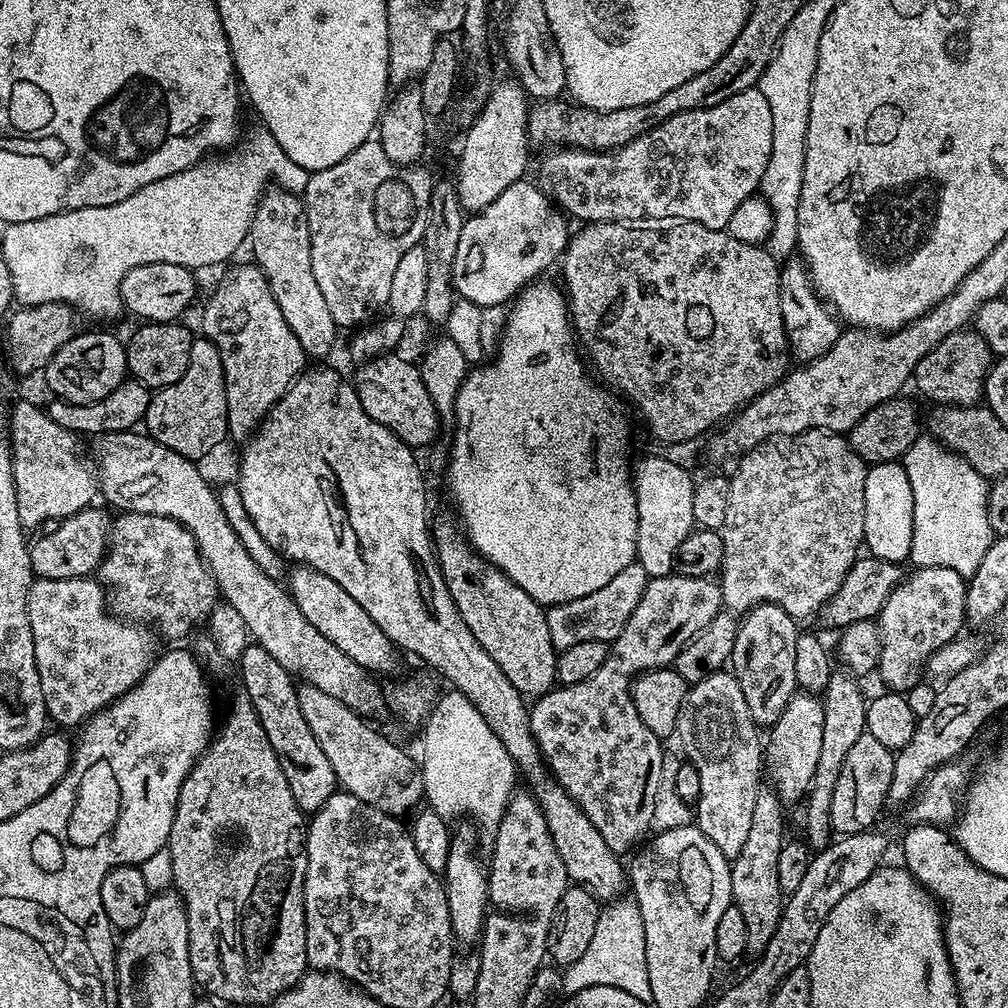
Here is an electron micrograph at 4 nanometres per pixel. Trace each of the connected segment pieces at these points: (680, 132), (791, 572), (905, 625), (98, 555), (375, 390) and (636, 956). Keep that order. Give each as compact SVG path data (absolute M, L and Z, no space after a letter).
M755 86L718 106L674 114L615 151L585 152L567 146L549 151L548 160L540 164L538 187L580 222L689 220L724 230L734 210L757 195L773 138L770 102Z
M812 428L809 432L797 436L776 438L771 442L759 444L756 448L743 453L739 460L740 465L737 466L736 473L731 473L730 476L730 506L726 510L726 522L718 530L724 547L722 566L718 573L720 592L724 595L723 607L733 614L747 614L751 608L757 608L759 604L777 604L782 606L782 610L786 610L786 614L790 614L798 622L804 622L807 616L815 617L820 607L836 593L838 586L842 586L842 578L846 578L850 566L857 560L861 551L864 543L866 474L869 465L865 464L862 458L858 458L858 454L854 454L854 450L843 435L819 428Z
M945 567L919 568L913 573L901 579L876 619L880 636L878 676L887 689L901 694L919 683L931 654L959 637L966 624L965 577Z
M89 506L60 521L54 534L41 535L31 545L32 570L39 578L85 578L91 577L104 561L108 550L108 533L112 531L112 520L102 509Z
M385 354L363 361L357 367L360 369L356 372L354 387L362 402L362 410L366 410L374 422L382 422L386 430L393 432L409 448L421 450L439 434L442 421L423 384L419 367L396 355L400 354Z
M617 898L605 903L598 914L598 923L594 926L590 946L586 954L578 958L578 962L567 965L562 972L562 988L565 993L581 992L590 986L618 986L618 990L626 990L626 994L634 994L634 998L651 1001L650 974L646 966L646 926L642 922L640 907L635 899Z

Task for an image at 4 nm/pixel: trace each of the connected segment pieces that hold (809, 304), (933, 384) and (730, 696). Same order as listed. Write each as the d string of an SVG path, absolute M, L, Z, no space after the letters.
M791 256L783 261L779 278L779 310L786 330L791 359L807 362L824 356L842 331L841 321L825 304L812 285L811 273L801 257Z
M961 330L942 338L922 362L918 362L914 373L914 385L931 403L936 406L976 406L984 394L984 382L988 370L994 363L994 354L986 342L974 330Z
M728 670L710 674L702 678L702 682L691 685L677 718L675 735L684 747L683 755L687 763L698 769L702 778L702 792L694 806L695 825L729 860L736 859L742 852L743 843L750 834L757 790L762 784L762 732L760 736L759 731L756 719L750 714L750 706L746 706L742 686L738 686L738 678Z

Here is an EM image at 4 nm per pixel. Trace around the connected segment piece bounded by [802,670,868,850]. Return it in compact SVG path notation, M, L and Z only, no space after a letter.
M847 670L833 671L830 682L822 694L824 713L822 714L822 747L818 754L818 767L814 769L812 787L808 789L804 816L803 839L809 849L819 850L828 847L833 839L830 822L830 801L834 799L834 786L838 783L838 774L842 774L842 762L846 762L846 754L854 747L858 738L866 735L866 695L860 689L861 681Z

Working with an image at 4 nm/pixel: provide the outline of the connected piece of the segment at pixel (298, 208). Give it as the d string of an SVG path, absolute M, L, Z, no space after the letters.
M279 186L265 191L256 207L248 240L250 248L252 244L251 259L262 270L270 286L270 294L274 294L278 310L282 310L286 326L294 330L294 338L298 338L305 357L326 355L336 344L338 329L314 278L314 266L310 262L308 215L304 213L303 199Z

